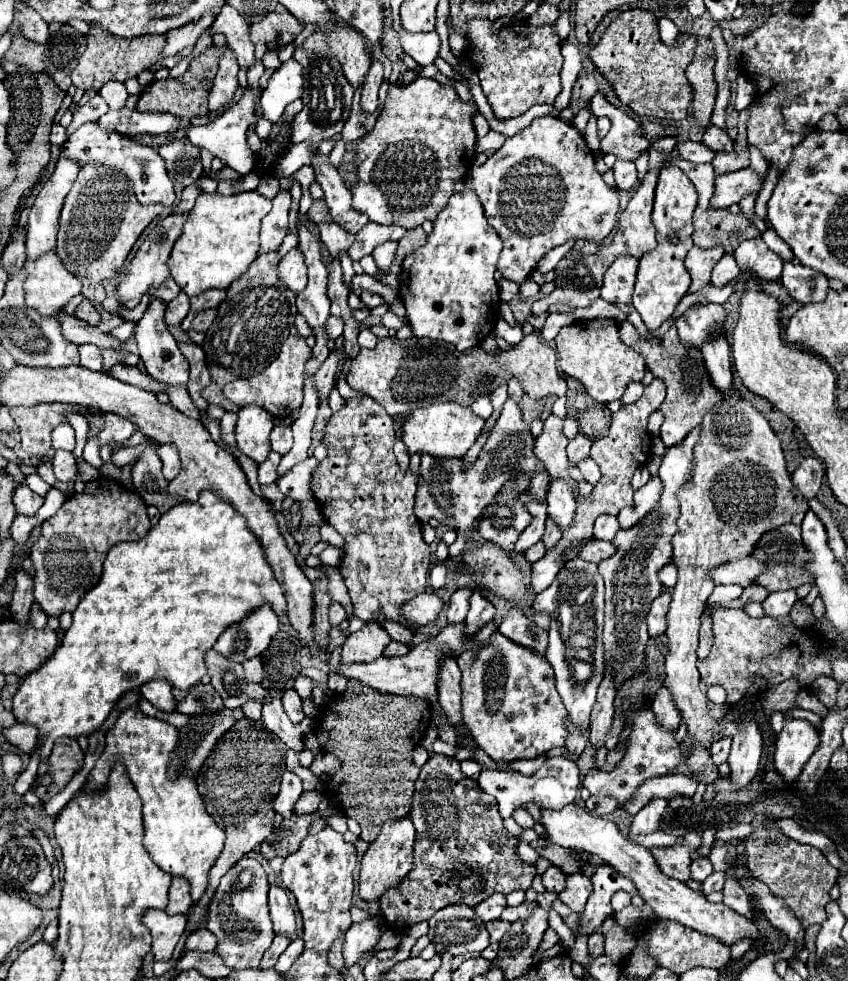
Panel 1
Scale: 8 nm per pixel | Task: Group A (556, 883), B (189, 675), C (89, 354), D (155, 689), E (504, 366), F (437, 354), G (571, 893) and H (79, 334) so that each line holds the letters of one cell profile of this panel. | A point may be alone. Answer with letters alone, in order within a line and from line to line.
A
B
C
D
E F
G
H

